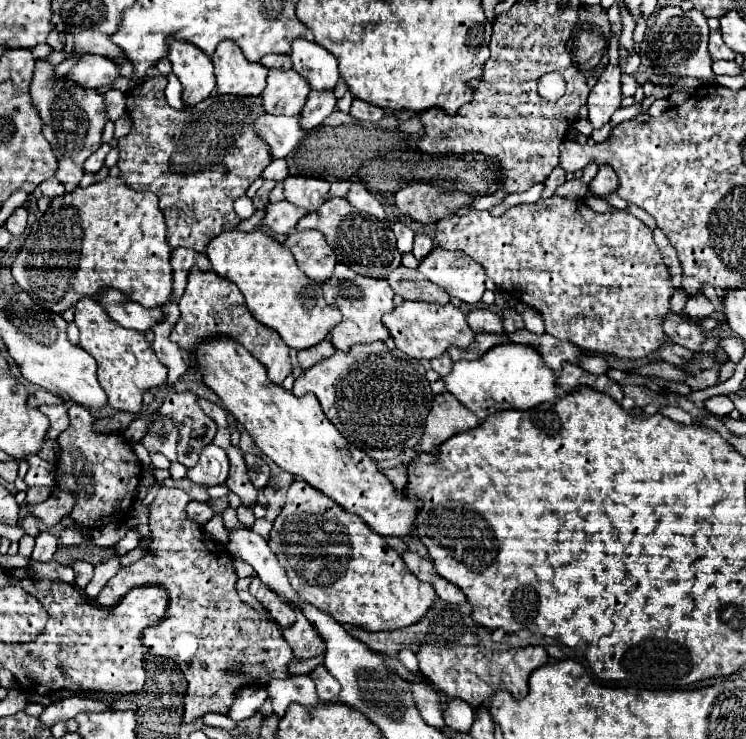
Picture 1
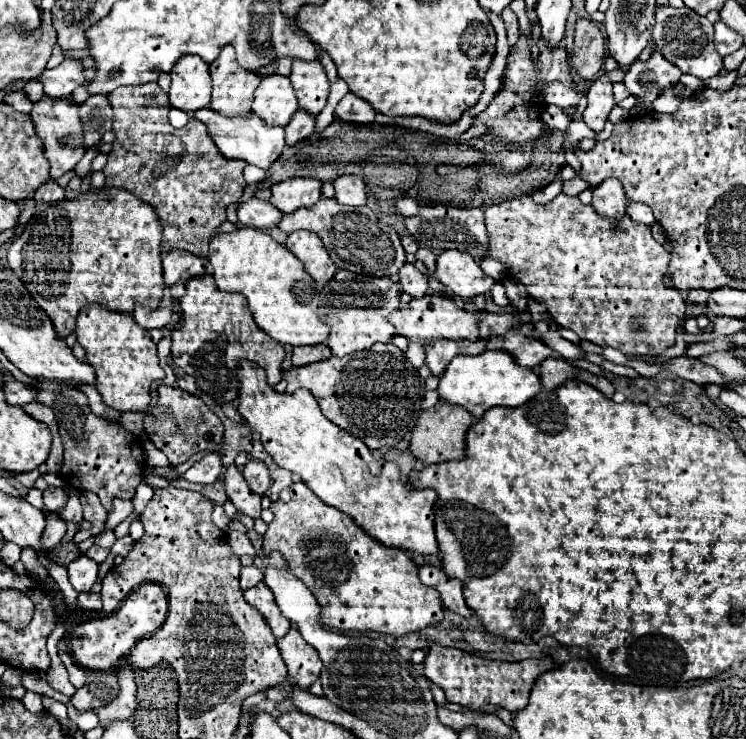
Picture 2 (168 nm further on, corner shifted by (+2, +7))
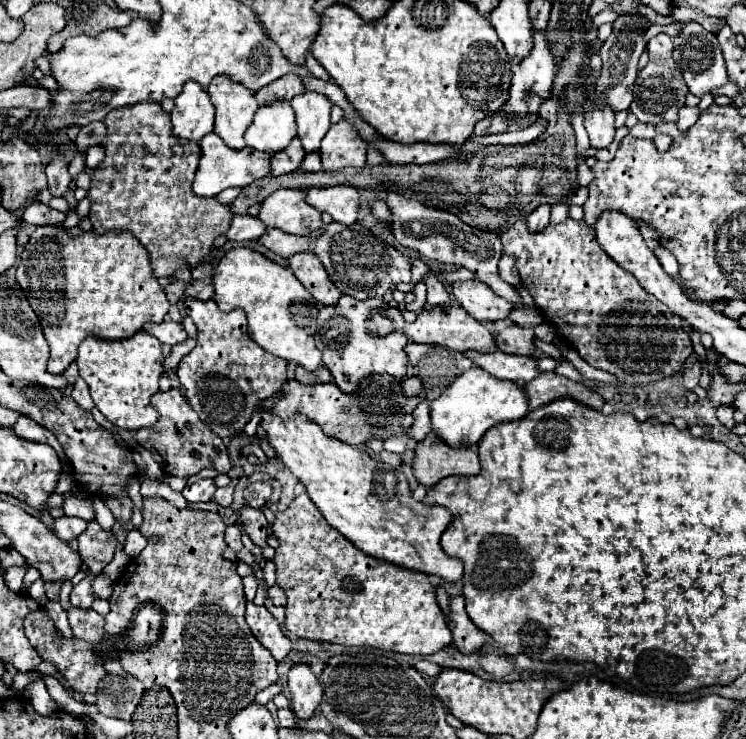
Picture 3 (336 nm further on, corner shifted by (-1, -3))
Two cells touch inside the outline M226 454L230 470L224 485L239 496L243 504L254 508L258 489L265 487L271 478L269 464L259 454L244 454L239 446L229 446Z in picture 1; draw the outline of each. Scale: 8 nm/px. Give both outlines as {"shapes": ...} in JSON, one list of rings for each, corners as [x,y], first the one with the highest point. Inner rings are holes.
{"shapes":[[[[229,446],[226,454],[230,463],[230,470],[227,481],[224,482],[228,490],[240,497],[243,504],[254,508],[257,504],[258,488],[253,486],[249,474],[247,463],[244,460],[244,453],[239,446]]],[[[244,454],[247,463],[249,478],[255,488],[262,489],[269,483],[271,478],[270,466],[259,454]]]]}

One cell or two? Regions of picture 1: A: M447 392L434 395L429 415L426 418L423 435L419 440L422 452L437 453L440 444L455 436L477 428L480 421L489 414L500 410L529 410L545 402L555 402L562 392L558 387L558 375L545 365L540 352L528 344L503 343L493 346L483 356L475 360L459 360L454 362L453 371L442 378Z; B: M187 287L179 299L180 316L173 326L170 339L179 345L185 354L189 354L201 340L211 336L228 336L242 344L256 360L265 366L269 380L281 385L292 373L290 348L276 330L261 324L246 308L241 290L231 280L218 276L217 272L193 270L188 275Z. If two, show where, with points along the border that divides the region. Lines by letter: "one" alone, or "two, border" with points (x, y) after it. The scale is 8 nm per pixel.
A: two, border (447, 392), (449, 391), (480, 420)
B: one

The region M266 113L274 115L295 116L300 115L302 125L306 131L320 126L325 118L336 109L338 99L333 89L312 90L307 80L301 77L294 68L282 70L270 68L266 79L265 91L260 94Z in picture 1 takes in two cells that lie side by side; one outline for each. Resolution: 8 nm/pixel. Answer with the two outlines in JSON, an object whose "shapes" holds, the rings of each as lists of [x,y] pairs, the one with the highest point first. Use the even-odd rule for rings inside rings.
{"shapes":[[[[270,68],[265,91],[260,95],[266,113],[295,116],[301,115],[311,91],[307,80],[294,68],[290,70]]],[[[333,89],[312,90],[300,115],[306,131],[320,126],[336,109],[337,102]]]]}

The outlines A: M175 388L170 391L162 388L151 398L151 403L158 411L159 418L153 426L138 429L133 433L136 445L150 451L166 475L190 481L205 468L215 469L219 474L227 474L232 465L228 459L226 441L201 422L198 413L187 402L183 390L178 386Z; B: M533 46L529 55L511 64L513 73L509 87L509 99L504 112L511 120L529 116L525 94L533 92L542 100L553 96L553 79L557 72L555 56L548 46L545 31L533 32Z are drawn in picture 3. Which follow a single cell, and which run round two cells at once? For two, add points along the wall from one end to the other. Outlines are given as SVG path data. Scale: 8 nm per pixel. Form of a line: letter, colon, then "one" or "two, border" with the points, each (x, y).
A: one
B: one

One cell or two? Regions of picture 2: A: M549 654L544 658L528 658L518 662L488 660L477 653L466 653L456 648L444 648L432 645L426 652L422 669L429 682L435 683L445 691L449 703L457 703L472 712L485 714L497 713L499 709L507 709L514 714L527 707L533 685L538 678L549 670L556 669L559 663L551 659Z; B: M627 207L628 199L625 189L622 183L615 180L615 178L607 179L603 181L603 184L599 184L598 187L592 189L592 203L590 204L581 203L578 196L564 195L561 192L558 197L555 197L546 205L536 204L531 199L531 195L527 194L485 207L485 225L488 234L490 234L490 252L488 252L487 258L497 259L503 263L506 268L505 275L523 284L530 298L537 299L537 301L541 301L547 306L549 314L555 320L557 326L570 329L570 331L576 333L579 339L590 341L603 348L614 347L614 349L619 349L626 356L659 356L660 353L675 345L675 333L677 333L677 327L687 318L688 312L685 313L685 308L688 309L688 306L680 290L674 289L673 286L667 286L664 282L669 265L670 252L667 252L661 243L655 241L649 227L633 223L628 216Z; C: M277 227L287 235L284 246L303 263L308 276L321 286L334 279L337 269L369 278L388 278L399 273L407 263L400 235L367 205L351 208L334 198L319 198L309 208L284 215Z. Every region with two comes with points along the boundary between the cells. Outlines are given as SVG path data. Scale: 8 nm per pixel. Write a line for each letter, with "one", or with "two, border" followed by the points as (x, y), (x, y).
A: one
B: two, border (590, 203), (601, 216), (606, 217), (613, 225), (616, 225), (627, 216)
C: two, border (287, 236), (302, 229), (313, 232), (337, 268)

